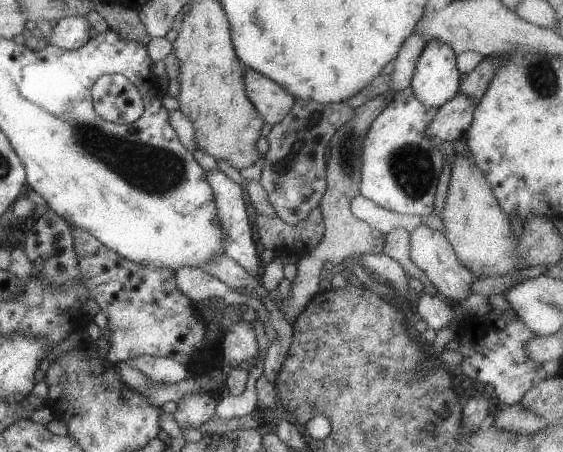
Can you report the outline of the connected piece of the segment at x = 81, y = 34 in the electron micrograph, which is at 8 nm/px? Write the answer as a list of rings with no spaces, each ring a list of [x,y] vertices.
[[[66,16],[53,27],[49,44],[64,50],[76,50],[88,42],[90,28],[86,16]]]

